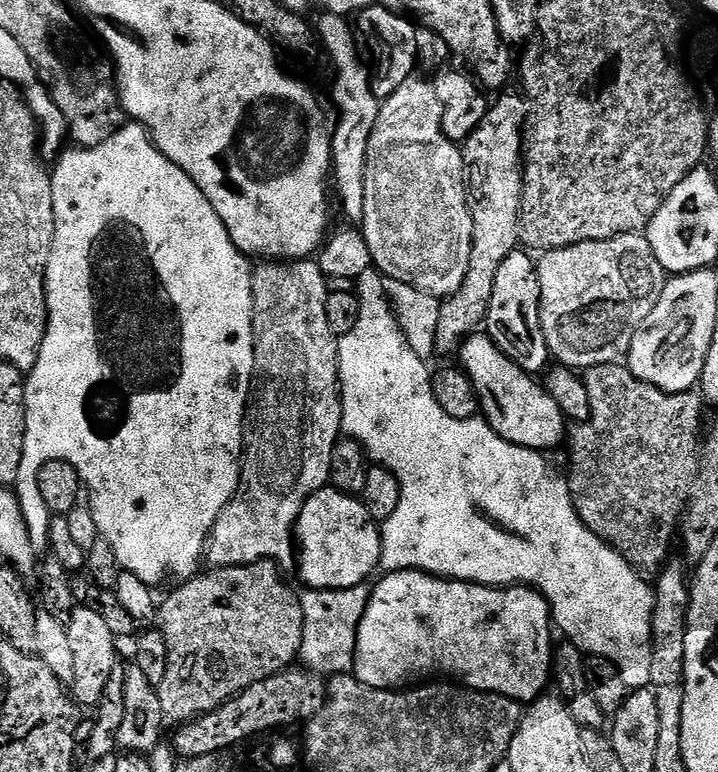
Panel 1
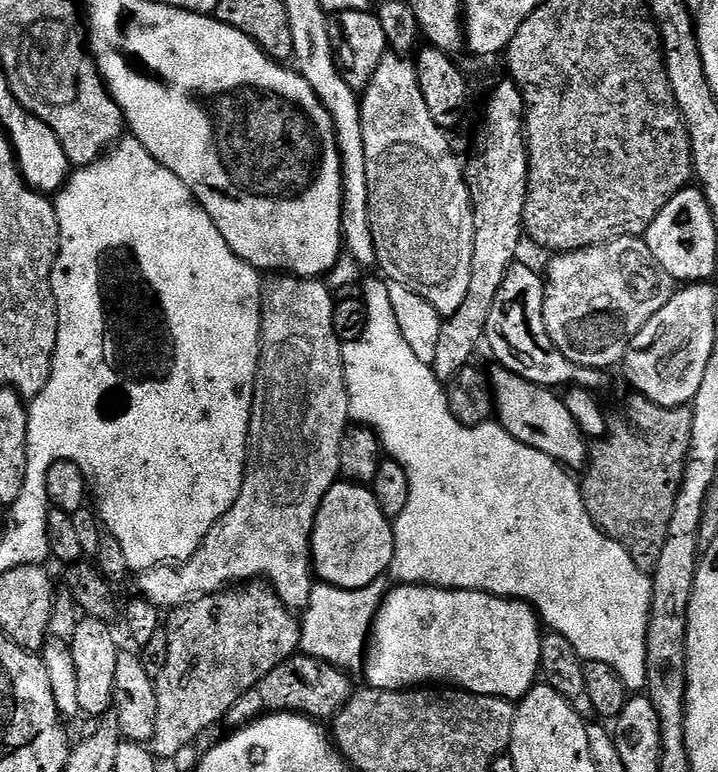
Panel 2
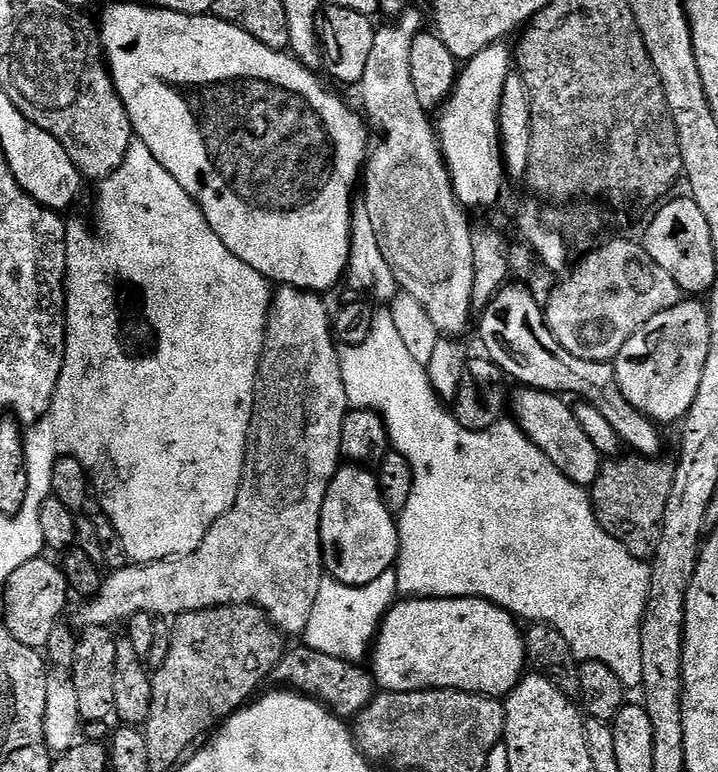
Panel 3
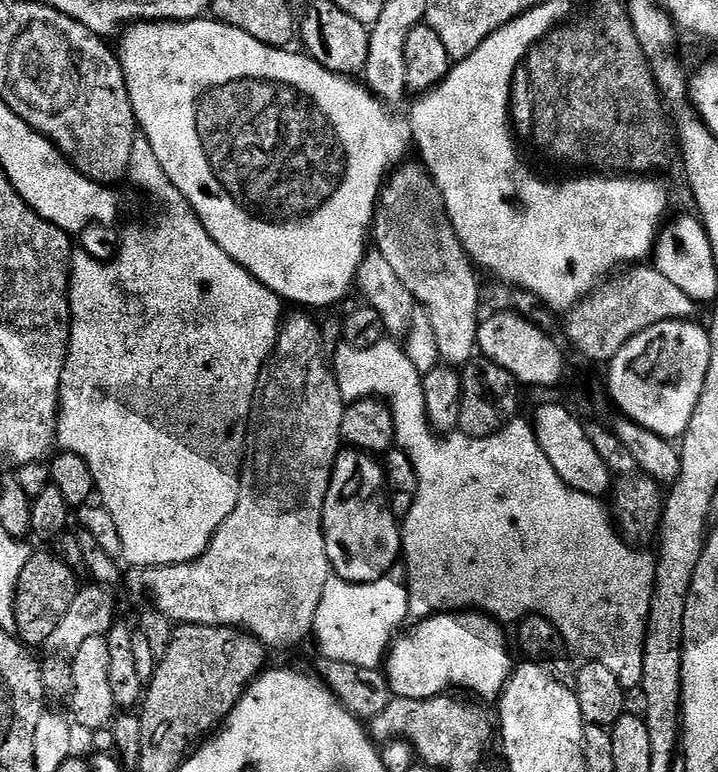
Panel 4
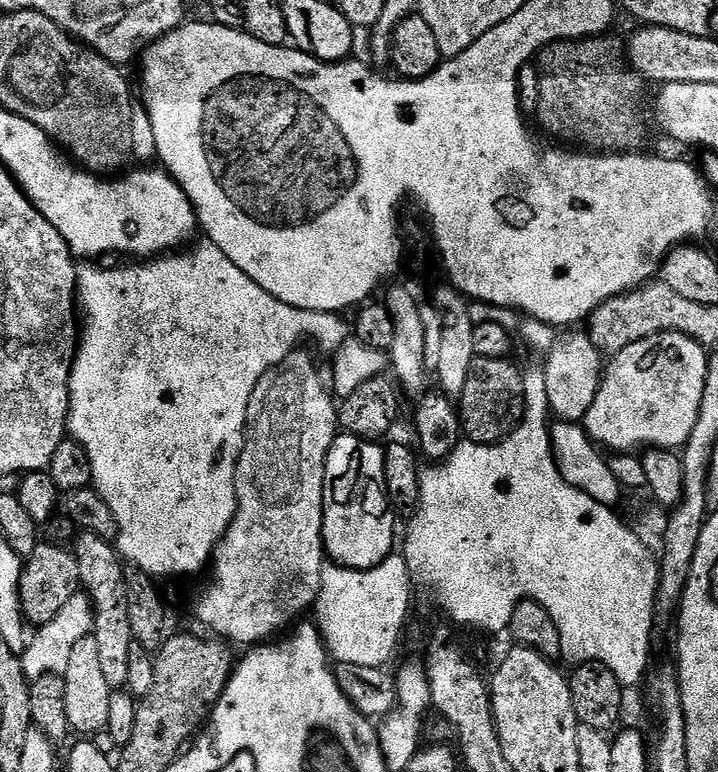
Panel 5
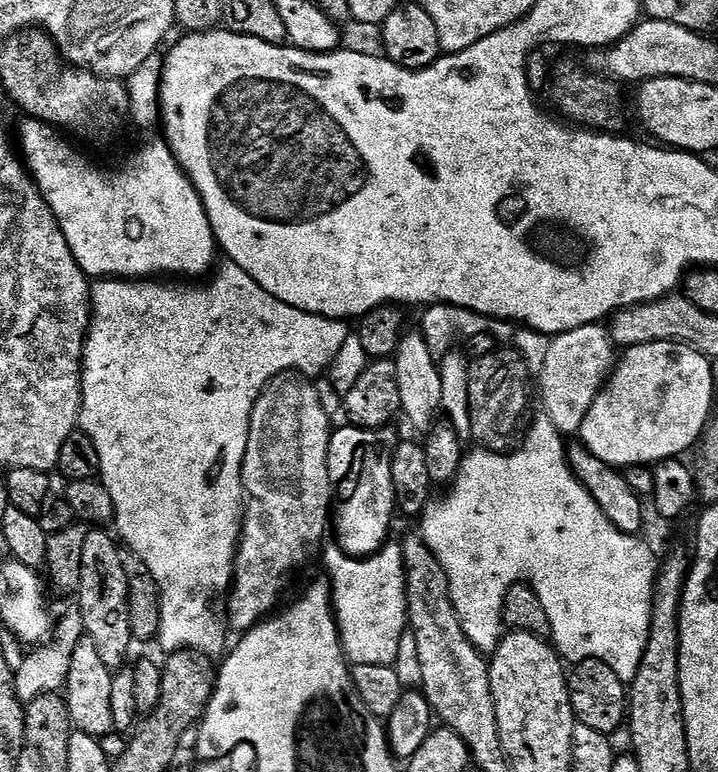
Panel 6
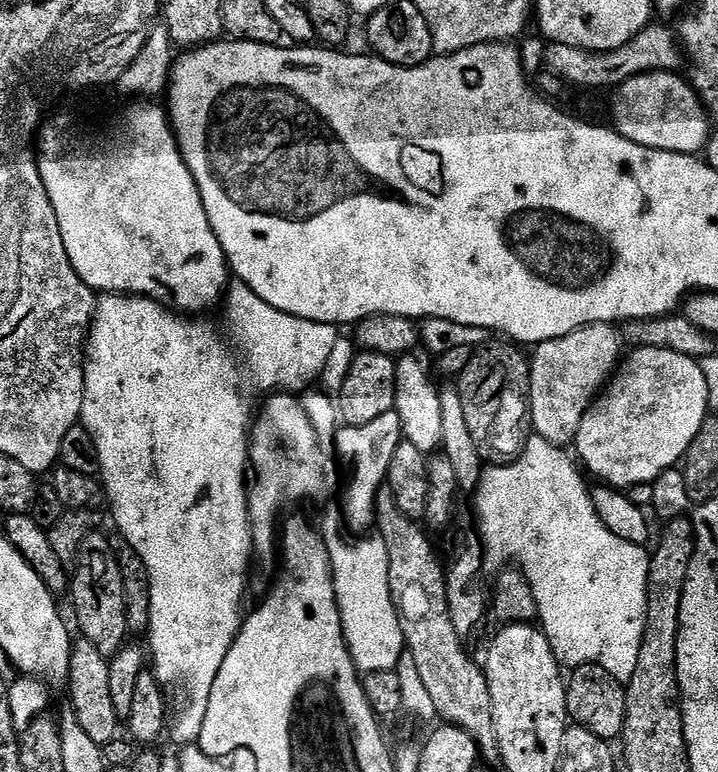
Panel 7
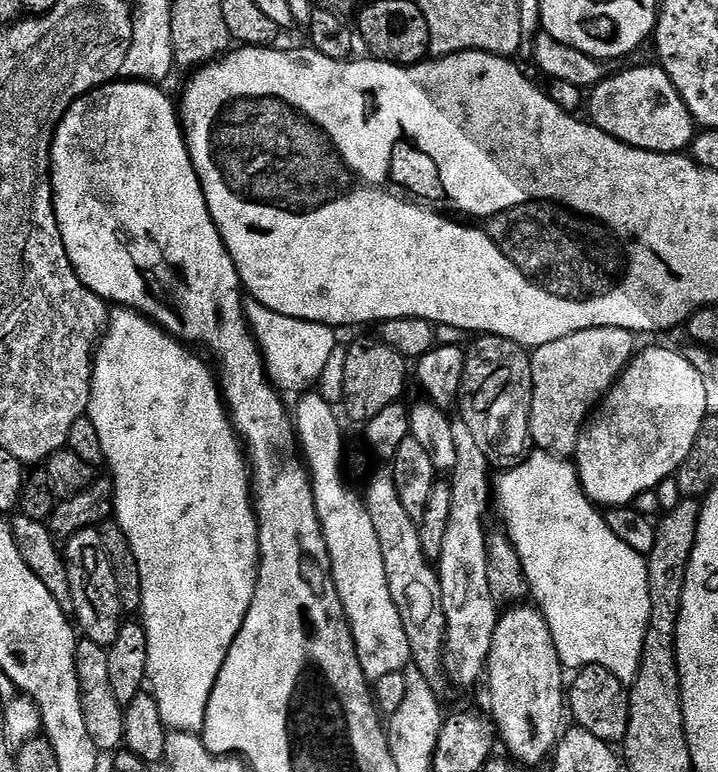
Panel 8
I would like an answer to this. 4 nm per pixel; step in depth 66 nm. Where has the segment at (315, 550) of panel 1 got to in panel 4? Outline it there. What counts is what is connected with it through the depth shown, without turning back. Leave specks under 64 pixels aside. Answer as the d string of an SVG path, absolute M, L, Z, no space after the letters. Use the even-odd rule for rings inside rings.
M344 450L336 457L324 503L324 541L333 573L339 579L349 580L351 584L369 584L389 575L395 564L397 567L402 556L402 528L397 517L392 514L390 500L386 495L384 469L375 455L364 451Z

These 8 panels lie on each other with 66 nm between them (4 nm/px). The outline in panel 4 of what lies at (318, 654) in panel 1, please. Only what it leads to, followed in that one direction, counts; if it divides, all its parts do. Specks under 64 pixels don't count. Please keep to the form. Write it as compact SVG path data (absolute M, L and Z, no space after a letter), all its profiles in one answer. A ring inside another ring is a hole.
M389 574L369 584L351 584L349 580L330 578L322 590L322 602L318 602L318 614L314 618L314 641L320 647L324 660L351 662L353 666L370 666L380 668L385 663L388 649L394 637L409 619L408 585L403 579L395 580Z

